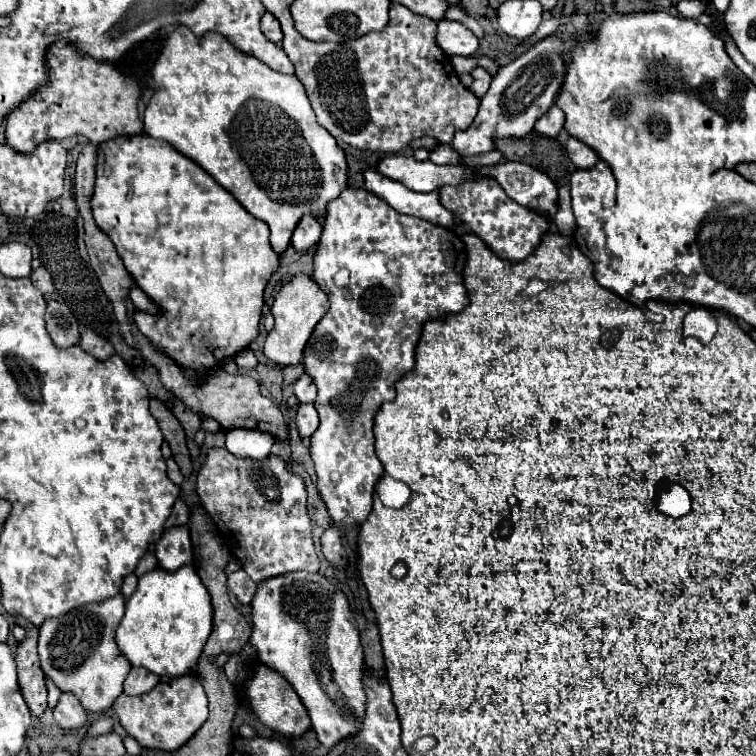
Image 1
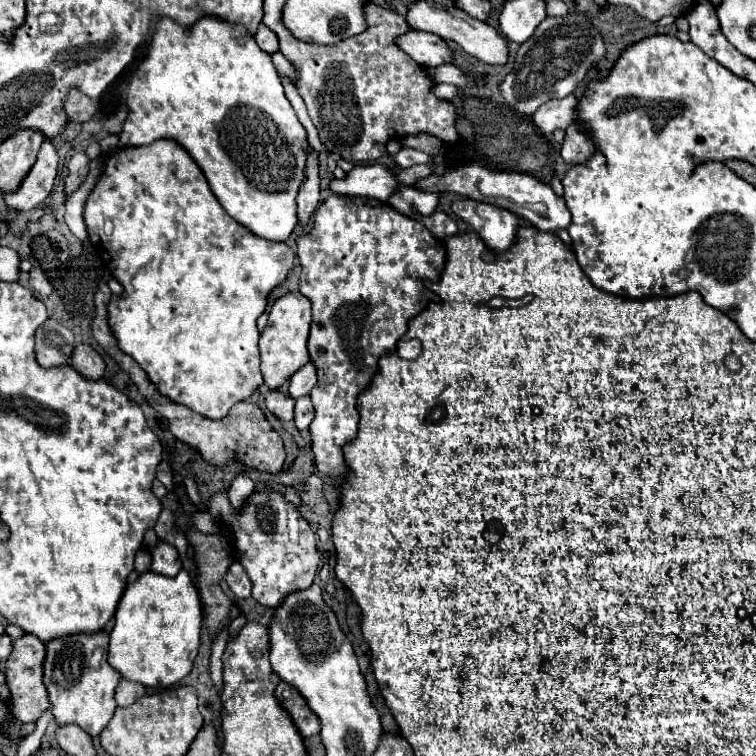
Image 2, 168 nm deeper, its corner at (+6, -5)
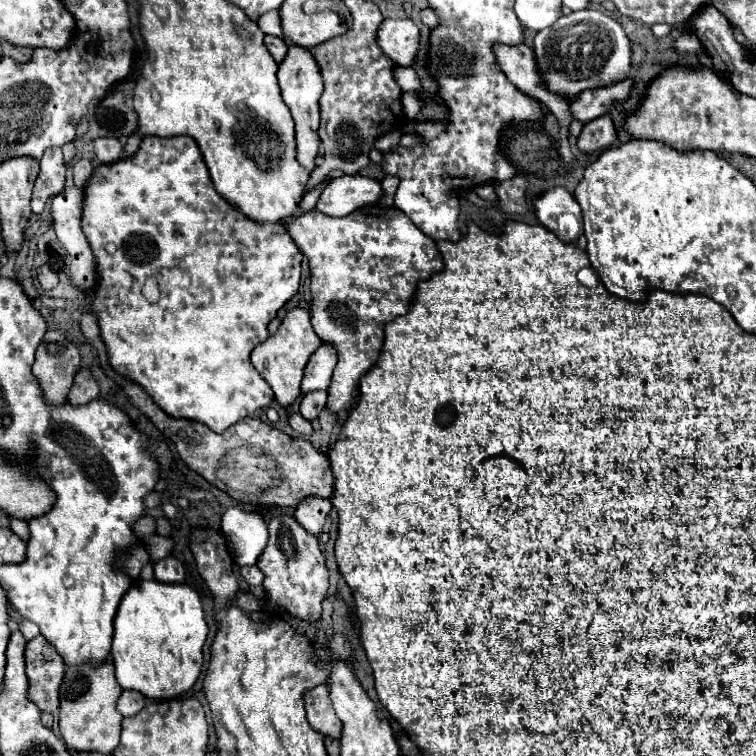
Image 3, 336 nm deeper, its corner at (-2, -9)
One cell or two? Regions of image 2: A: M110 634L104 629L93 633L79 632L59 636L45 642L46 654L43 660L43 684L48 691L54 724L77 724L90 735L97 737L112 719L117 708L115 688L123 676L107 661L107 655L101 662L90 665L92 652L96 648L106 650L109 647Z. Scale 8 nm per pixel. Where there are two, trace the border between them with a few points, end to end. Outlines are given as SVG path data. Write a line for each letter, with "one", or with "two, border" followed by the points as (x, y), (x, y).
A: one

